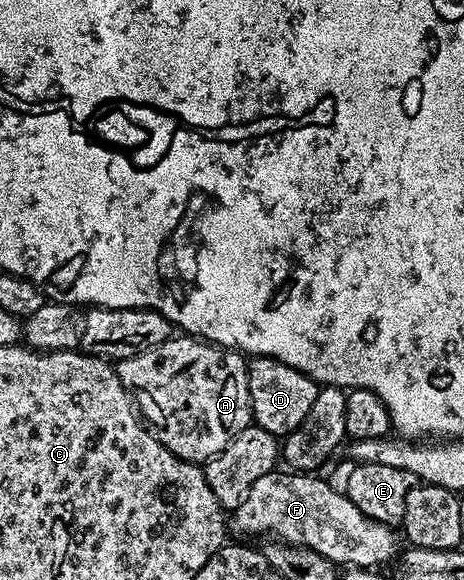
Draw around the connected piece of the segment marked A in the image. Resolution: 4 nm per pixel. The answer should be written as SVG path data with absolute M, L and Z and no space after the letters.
M173 336L138 356L119 359L115 368L120 383L128 389L143 421L156 429L155 435L160 445L187 462L207 462L222 452L235 434L242 432L252 422L248 363L241 351L205 342L195 336Z

